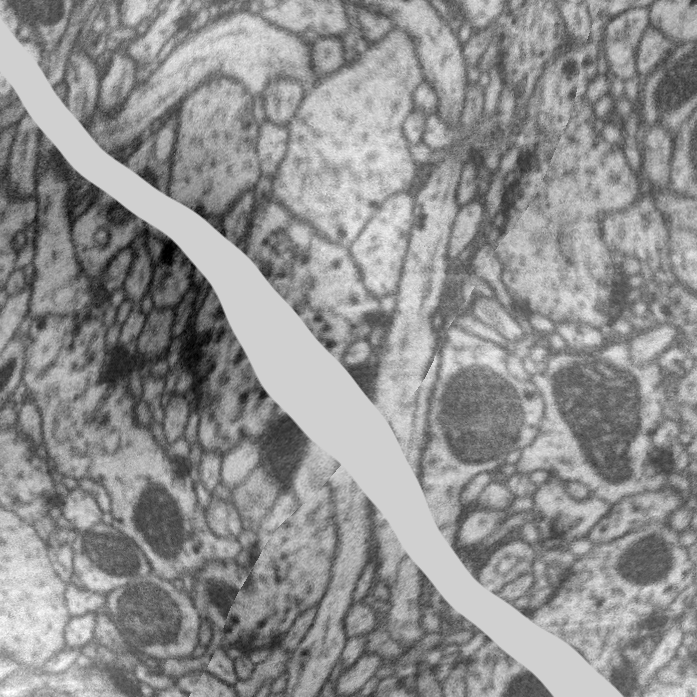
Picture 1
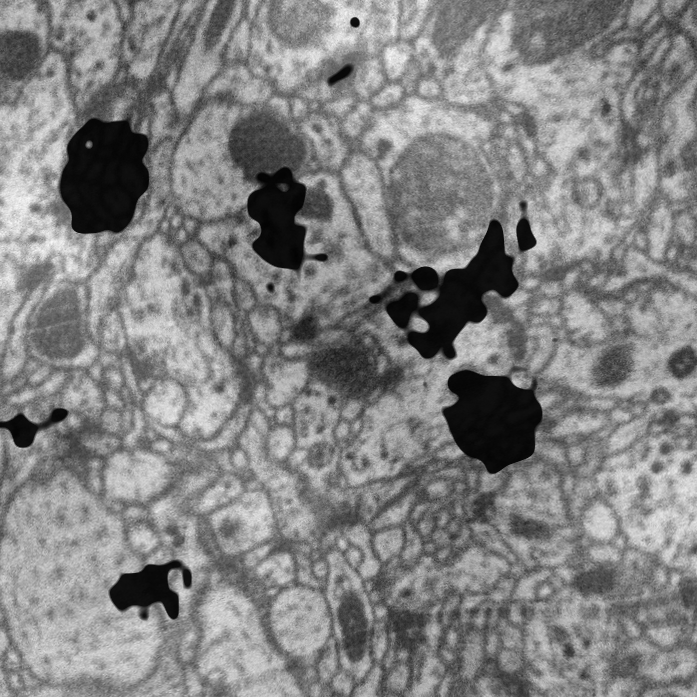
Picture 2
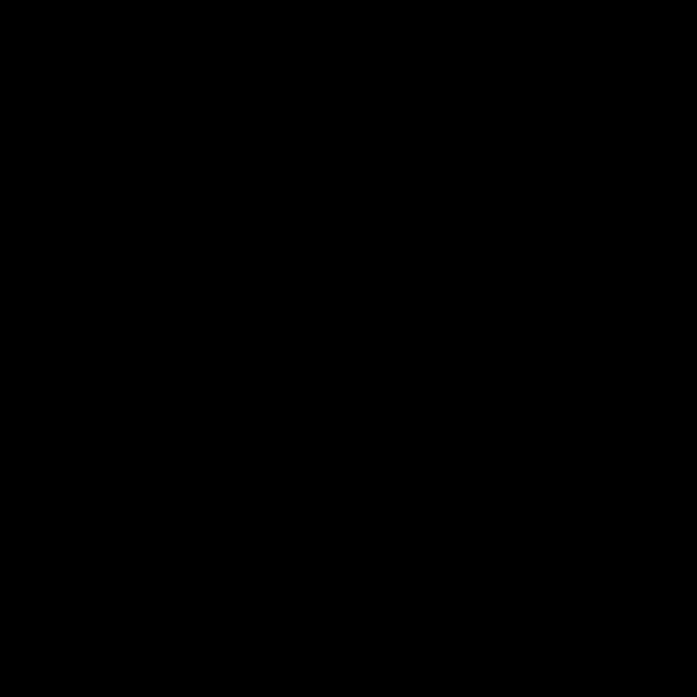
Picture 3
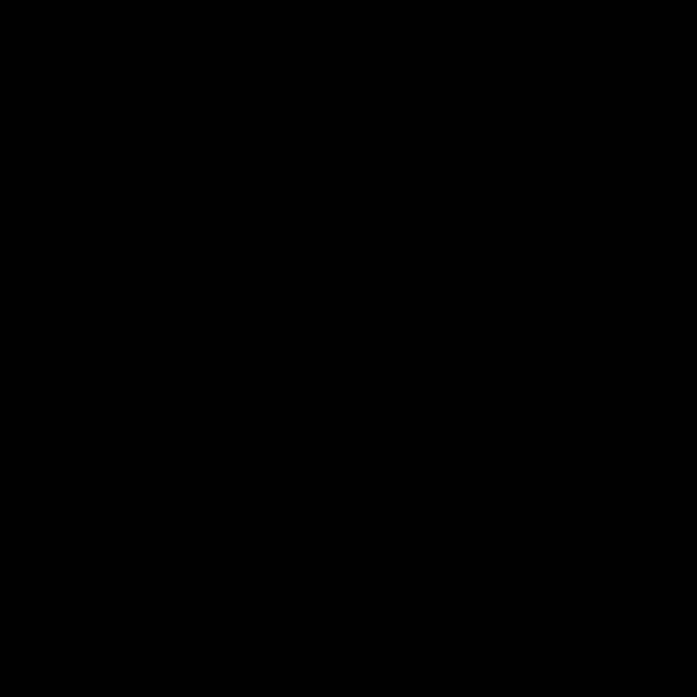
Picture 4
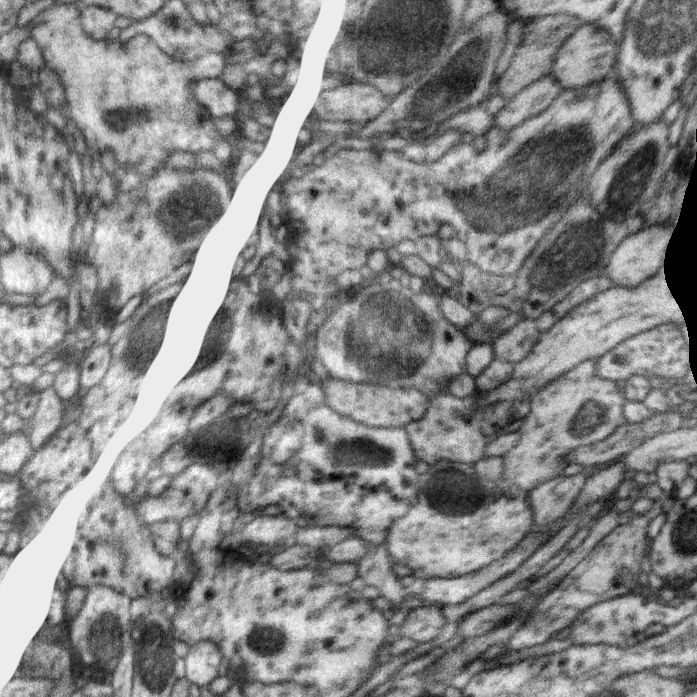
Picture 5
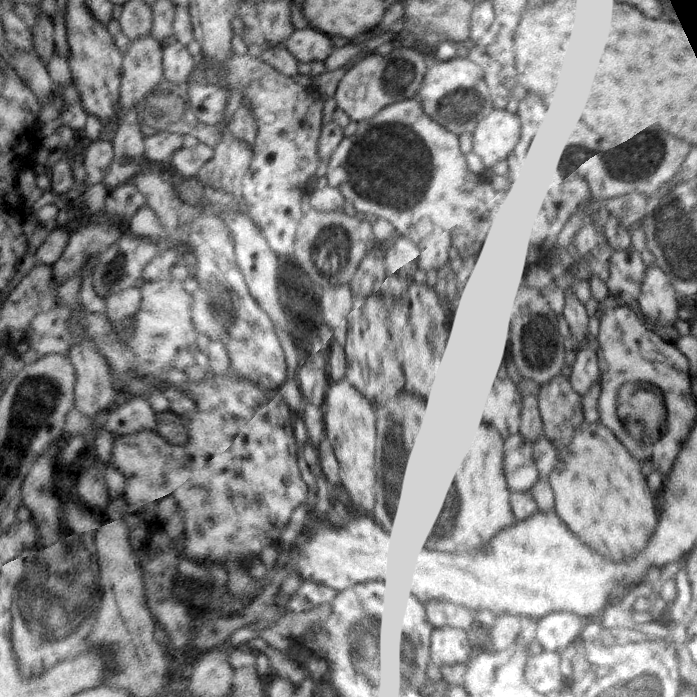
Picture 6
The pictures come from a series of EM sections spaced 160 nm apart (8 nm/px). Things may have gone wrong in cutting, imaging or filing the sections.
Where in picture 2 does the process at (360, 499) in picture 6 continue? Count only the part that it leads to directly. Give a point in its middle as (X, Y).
(361, 176)

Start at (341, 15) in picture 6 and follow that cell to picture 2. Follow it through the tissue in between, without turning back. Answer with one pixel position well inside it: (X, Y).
(302, 623)

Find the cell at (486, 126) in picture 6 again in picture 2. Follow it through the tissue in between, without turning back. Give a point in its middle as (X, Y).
(167, 401)

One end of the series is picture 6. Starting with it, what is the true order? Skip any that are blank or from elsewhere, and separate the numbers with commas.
6, 1, 5, 2

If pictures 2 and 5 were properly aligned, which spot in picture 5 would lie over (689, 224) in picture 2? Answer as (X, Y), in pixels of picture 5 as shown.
(275, 99)

